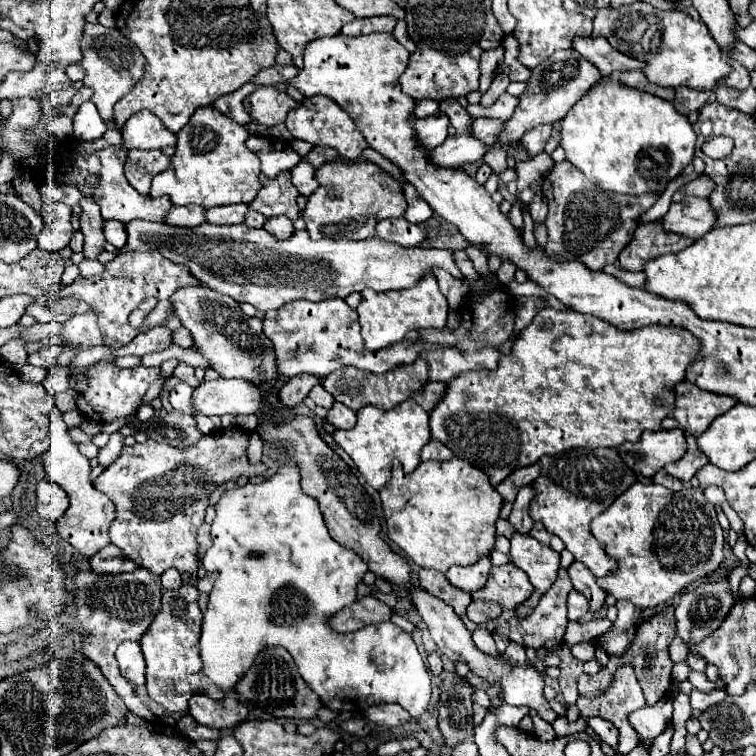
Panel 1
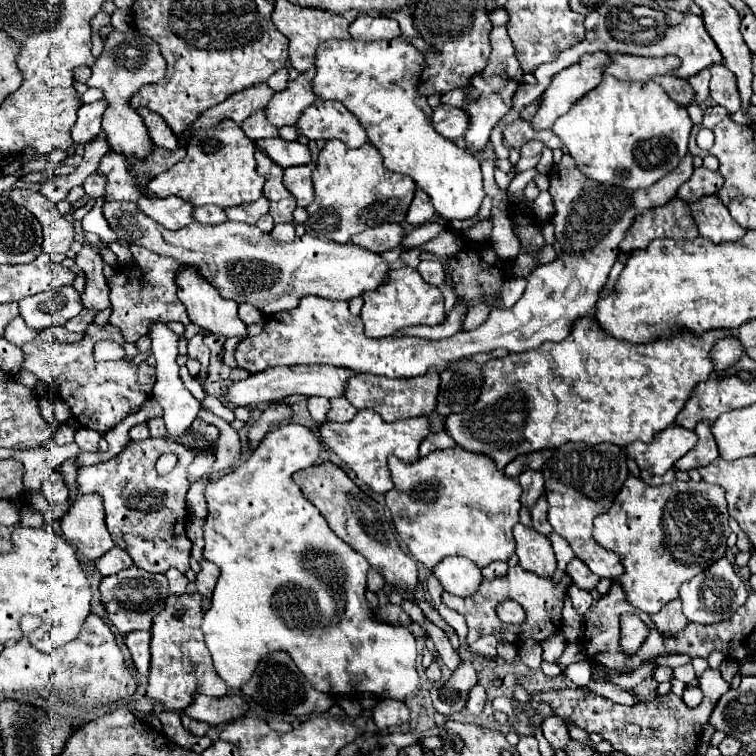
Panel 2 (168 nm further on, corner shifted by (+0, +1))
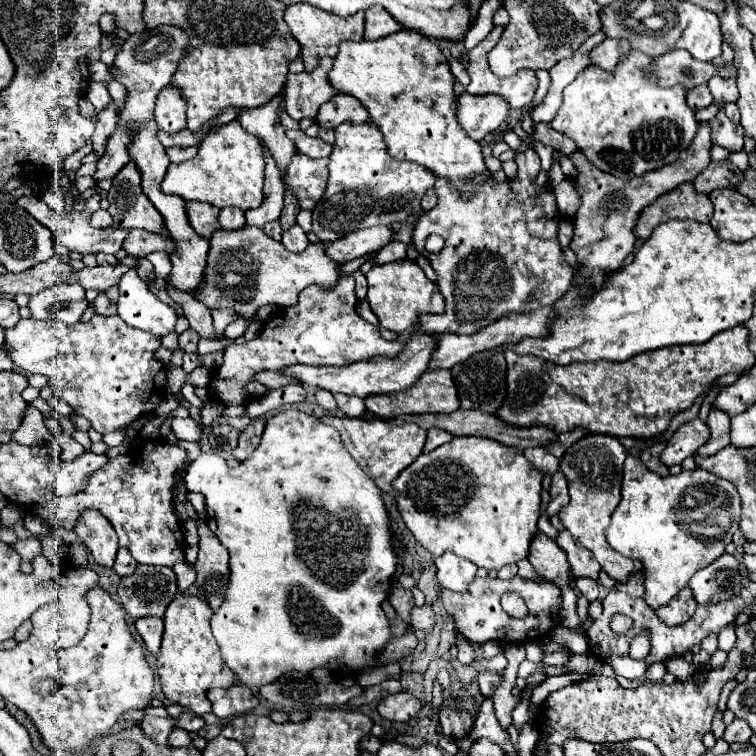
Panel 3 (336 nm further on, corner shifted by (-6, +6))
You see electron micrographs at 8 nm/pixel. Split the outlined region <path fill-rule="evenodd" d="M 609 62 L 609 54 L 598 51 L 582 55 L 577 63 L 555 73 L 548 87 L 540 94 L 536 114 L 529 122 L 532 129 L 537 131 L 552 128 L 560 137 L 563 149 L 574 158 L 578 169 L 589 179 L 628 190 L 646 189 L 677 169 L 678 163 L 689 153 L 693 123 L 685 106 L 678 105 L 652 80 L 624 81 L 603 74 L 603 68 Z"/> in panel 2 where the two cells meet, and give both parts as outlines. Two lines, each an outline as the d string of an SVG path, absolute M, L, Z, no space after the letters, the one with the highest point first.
M598 51L593 54L584 54L577 63L565 67L562 71L555 73L548 84L548 87L540 94L537 100L537 111L529 121L532 129L537 131L548 130L554 125L557 117L574 108L580 98L585 97L586 93L592 91L600 85L603 79L603 68L609 65L609 54L605 51Z
M603 74L603 79L600 85L598 85L595 89L592 89L589 93L586 93L585 97L580 98L578 104L574 105L574 108L568 110L567 113L563 113L561 117L557 117L557 120L551 128L552 131L560 137L563 149L569 153L572 158L574 158L578 169L580 169L586 177L594 181L598 181L598 183L606 183L628 190L637 190L651 187L654 183L661 181L665 175L671 173L674 169L677 169L678 163L680 163L681 159L689 153L688 145L692 127L693 123L688 116L685 106L678 105L676 101L673 101L672 98L669 97L668 93L666 93L662 87L653 83L652 80L648 80L646 82L624 81L616 79L616 77L612 75Z

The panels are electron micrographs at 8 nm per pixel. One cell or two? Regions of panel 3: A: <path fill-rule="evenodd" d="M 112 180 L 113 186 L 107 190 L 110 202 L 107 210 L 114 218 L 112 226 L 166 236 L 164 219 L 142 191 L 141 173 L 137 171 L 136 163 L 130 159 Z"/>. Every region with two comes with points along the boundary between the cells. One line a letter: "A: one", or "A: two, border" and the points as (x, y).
A: one

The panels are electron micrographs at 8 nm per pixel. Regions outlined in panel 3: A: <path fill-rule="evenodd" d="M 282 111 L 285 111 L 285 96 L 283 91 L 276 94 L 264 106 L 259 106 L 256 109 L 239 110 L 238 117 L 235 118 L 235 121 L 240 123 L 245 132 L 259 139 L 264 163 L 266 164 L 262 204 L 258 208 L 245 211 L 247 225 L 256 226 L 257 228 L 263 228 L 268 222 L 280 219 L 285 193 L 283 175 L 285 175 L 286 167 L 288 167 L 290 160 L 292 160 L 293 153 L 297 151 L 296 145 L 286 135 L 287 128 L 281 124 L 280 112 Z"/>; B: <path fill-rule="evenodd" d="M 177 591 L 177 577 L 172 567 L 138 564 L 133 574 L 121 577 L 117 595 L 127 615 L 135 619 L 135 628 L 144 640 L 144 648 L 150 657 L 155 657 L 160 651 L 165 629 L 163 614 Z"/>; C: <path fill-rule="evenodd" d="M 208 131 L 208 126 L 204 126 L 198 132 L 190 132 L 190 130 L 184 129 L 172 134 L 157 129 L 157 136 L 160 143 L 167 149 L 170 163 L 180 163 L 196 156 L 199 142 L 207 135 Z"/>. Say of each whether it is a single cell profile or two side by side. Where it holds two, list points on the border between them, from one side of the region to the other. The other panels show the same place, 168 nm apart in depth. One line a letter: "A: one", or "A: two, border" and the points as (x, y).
A: two, border (259, 139), (264, 142), (282, 175)
B: two, border (162, 618), (147, 615), (135, 619)
C: two, border (198, 145), (174, 145), (167, 149)

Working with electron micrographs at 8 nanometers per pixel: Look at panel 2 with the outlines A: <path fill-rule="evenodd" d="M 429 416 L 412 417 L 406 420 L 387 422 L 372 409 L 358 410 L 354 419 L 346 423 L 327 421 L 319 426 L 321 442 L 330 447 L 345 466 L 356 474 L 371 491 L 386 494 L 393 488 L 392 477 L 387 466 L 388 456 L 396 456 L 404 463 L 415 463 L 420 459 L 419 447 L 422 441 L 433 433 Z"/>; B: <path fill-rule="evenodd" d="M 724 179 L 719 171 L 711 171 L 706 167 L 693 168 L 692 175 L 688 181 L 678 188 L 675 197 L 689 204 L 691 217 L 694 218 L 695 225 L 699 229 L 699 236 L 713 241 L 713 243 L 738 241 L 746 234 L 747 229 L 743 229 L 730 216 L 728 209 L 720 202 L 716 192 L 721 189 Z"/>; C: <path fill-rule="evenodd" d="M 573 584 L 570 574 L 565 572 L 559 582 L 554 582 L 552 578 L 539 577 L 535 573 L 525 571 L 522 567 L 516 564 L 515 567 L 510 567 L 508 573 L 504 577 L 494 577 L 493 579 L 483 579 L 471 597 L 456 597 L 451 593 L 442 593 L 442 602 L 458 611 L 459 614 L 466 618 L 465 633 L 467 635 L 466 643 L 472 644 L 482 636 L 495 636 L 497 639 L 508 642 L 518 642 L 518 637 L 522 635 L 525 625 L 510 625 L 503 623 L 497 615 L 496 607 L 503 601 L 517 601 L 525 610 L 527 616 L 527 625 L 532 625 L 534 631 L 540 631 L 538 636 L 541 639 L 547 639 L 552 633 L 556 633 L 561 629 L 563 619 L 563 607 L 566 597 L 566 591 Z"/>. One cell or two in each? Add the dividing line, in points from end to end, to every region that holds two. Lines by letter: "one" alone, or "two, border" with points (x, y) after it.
A: one
B: two, border (715, 194), (701, 196), (689, 204)
C: one

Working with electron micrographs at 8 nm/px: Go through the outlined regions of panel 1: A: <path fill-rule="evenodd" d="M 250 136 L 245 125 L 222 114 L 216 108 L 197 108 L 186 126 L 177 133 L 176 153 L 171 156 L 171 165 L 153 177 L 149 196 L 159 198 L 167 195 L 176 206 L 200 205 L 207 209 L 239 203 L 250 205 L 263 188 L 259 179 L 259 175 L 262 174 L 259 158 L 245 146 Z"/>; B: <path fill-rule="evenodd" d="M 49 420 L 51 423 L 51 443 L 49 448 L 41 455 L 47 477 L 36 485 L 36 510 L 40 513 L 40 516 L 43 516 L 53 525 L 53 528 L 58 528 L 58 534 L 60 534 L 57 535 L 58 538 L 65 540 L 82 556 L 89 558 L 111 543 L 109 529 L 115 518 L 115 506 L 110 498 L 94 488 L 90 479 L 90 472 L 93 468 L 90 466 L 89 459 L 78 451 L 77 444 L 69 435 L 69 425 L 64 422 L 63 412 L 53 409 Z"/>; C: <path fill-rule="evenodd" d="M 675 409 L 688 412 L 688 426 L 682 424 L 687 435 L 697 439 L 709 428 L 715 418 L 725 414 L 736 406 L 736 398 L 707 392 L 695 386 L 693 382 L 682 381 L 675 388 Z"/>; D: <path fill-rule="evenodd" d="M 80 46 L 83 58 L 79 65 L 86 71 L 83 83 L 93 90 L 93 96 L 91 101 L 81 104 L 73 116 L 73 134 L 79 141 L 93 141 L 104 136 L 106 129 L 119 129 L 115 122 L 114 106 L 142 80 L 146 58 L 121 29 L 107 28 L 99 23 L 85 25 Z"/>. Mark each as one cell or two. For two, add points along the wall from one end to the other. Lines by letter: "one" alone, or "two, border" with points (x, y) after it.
A: one
B: two, border (47, 477), (61, 487), (68, 499), (68, 507), (53, 525)
C: one
D: two, border (91, 100), (98, 114), (107, 128)

